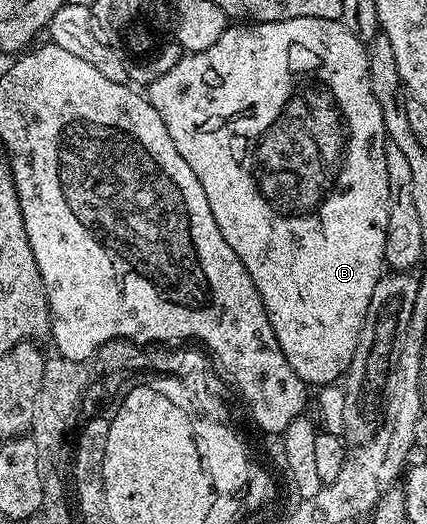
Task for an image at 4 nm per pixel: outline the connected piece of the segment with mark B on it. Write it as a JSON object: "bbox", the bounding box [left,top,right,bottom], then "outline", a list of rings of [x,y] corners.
{"bbox":[146,18,390,386],"outline":[[[290,18],[269,24],[244,22],[239,26],[229,26],[222,38],[214,42],[214,46],[206,46],[206,50],[201,52],[184,54],[176,66],[146,88],[148,101],[154,110],[158,110],[162,122],[166,122],[166,130],[170,130],[174,146],[178,146],[178,154],[186,158],[198,182],[202,182],[206,202],[210,202],[210,210],[214,214],[214,222],[218,222],[218,230],[222,230],[222,238],[226,238],[228,248],[234,250],[242,266],[246,266],[266,306],[274,338],[278,338],[278,346],[286,362],[290,362],[294,374],[298,374],[298,378],[308,386],[335,385],[348,371],[350,360],[358,355],[356,347],[360,344],[360,332],[365,331],[364,319],[374,286],[382,278],[383,272],[380,271],[386,268],[384,247],[390,198],[384,153],[386,135],[382,110],[370,86],[368,54],[366,44],[340,20]]]}

